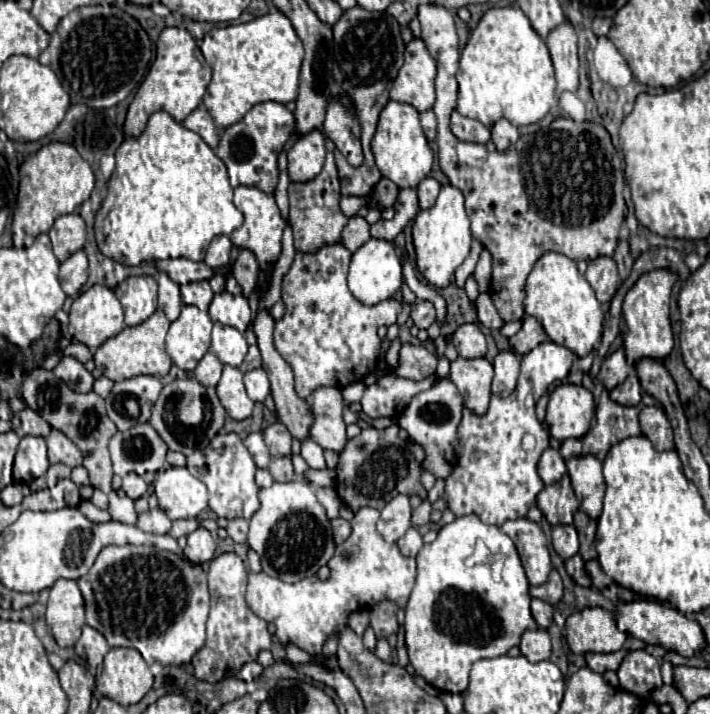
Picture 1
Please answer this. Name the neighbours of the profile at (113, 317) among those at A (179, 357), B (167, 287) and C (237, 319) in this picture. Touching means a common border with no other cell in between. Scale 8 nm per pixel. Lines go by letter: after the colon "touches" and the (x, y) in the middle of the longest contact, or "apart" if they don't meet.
A: apart
B: apart
C: apart

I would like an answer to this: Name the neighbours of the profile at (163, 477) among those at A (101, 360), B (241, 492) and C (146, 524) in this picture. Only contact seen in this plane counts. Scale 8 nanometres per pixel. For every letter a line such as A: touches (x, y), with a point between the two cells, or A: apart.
A: apart
B: touches (201, 482)
C: touches (165, 514)

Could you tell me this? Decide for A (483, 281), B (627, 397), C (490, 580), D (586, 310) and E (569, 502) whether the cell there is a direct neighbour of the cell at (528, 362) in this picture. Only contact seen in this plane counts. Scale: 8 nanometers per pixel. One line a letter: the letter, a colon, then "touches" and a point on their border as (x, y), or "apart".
A: apart
B: apart
C: touches (479, 518)
D: touches (563, 346)
E: touches (537, 495)

